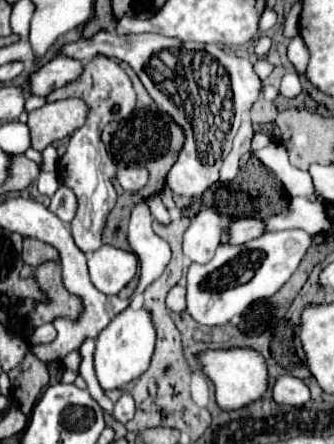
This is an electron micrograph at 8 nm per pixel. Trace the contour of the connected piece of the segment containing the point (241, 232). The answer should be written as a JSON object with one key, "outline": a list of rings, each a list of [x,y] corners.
{"outline":[[[223,217],[223,223],[229,225],[229,243],[233,243],[233,245],[243,245],[243,243],[265,233],[261,219],[249,217],[249,219],[237,219],[233,223],[227,223],[227,221],[231,221],[231,219]]]}

